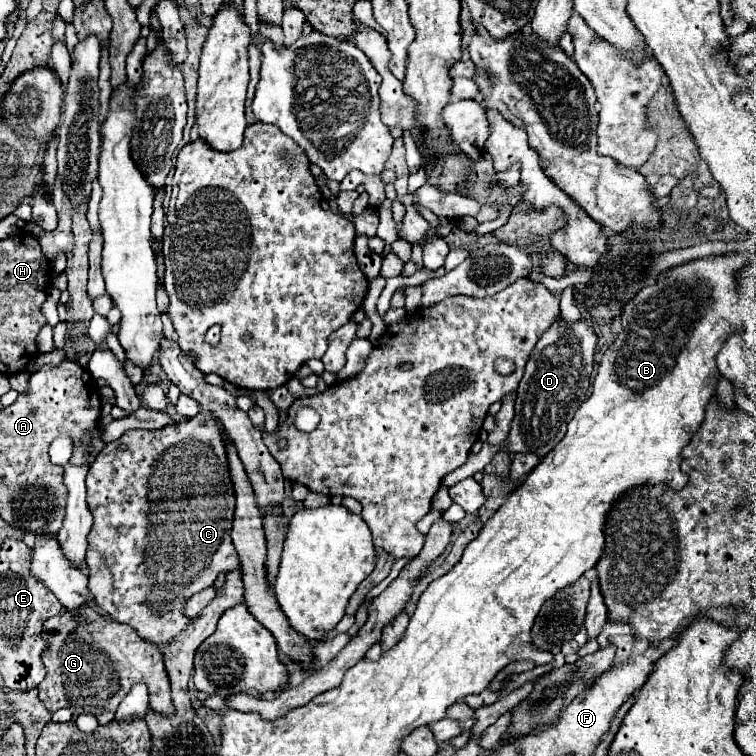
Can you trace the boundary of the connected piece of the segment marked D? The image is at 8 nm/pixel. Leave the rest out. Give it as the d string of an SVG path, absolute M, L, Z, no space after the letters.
M561 316L545 330L545 334L535 344L523 380L517 390L515 402L515 420L511 424L511 432L507 440L499 446L483 444L479 454L471 454L469 460L447 474L443 478L443 486L451 488L453 484L481 472L493 458L493 454L501 448L509 448L511 452L531 452L539 458L545 458L567 432L567 420L573 418L575 410L583 404L591 386L591 372L595 364L595 348L597 348L597 332L587 320L577 320L575 324L567 324Z

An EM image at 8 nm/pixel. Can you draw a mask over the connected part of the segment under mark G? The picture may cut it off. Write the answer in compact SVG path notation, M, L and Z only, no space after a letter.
M83 606L81 616L77 618L67 610L49 618L43 638L47 638L49 646L43 652L47 676L39 684L39 698L51 714L59 708L69 708L75 716L83 712L101 716L105 710L117 710L121 700L137 682L149 686L149 702L153 710L173 714L163 656L155 644L139 638L131 626L109 620L93 608Z

